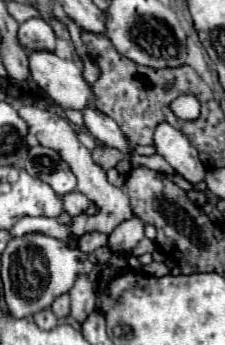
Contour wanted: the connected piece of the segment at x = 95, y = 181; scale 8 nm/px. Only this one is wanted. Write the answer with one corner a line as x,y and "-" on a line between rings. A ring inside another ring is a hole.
35,105
21,107
19,109
19,115
29,125
29,133
33,133
43,147
55,149
61,155
61,159
65,159
65,163
69,163
71,171
77,177
77,189
83,195
87,195
99,207
99,215
93,217
93,219
89,219
89,221
80,222
80,216
73,217
71,225
72,233
79,235
79,237
83,233
89,233
89,231
101,231
101,233
107,233
109,235
119,223
123,223
125,219
131,219
133,217
129,195
125,195
123,189
119,189
119,187
115,187
115,185
111,185
107,181
105,169
93,159
93,153
79,141
75,127
65,117
61,117
61,115
57,115
55,111
49,111
49,109
39,109

